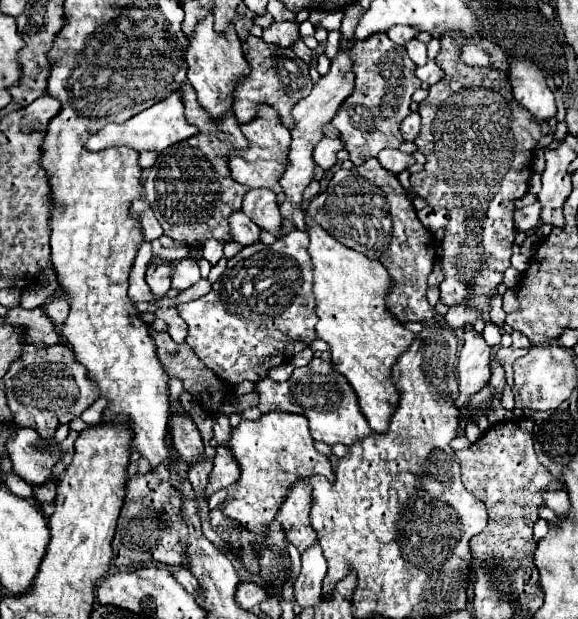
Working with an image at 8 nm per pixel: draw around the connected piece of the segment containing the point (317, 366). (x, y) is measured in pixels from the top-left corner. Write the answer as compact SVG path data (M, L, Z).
M314 358L308 366L296 368L292 378L286 382L274 382L270 378L264 378L256 384L256 392L260 394L260 412L290 412L290 414L302 414L310 420L312 438L324 444L344 444L352 446L356 440L364 440L364 436L370 436L370 426L366 416L360 412L356 392L348 384L348 380L322 358Z

